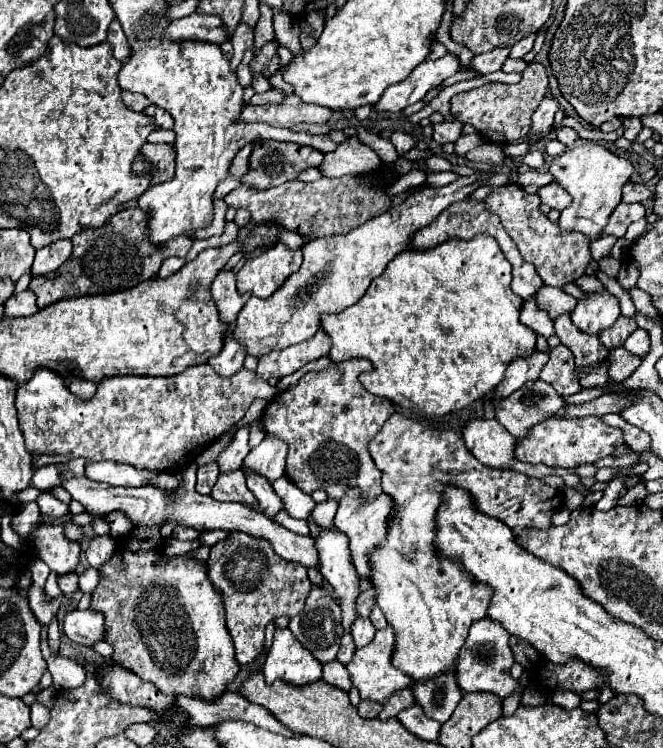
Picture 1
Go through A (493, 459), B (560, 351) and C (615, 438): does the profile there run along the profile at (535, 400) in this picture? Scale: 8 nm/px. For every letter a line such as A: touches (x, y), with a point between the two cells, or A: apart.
A: touches (505, 428)
B: touches (551, 386)
C: touches (536, 424)

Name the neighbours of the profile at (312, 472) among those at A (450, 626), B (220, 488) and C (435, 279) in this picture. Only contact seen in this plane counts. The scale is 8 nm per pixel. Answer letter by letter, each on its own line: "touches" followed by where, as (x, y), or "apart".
A: touches (371, 455)
B: apart
C: touches (366, 372)

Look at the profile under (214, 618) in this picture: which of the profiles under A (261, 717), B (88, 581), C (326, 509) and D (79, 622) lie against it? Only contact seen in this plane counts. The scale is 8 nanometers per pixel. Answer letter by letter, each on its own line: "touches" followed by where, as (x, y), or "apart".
A: touches (201, 697)
B: touches (99, 580)
C: apart
D: touches (104, 620)

